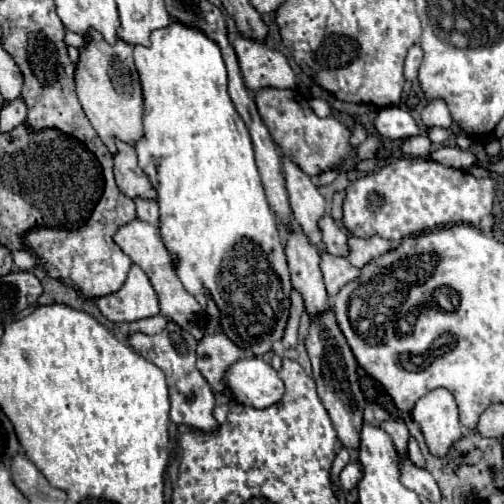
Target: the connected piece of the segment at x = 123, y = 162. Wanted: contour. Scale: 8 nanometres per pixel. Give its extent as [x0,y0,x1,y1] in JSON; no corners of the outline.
[114,140,156,198]

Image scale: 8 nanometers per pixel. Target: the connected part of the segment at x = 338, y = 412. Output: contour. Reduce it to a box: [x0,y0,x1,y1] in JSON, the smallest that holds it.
[304,310,364,448]

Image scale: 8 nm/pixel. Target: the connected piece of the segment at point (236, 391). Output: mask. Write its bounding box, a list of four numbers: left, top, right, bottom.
[222,358,284,408]

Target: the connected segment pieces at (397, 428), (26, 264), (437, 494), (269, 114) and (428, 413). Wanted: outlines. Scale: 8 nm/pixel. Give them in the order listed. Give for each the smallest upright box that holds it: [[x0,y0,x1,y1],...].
[[380,420,410,458],[10,250,38,270],[400,460,442,502],[256,88,354,176],[412,388,462,458]]

